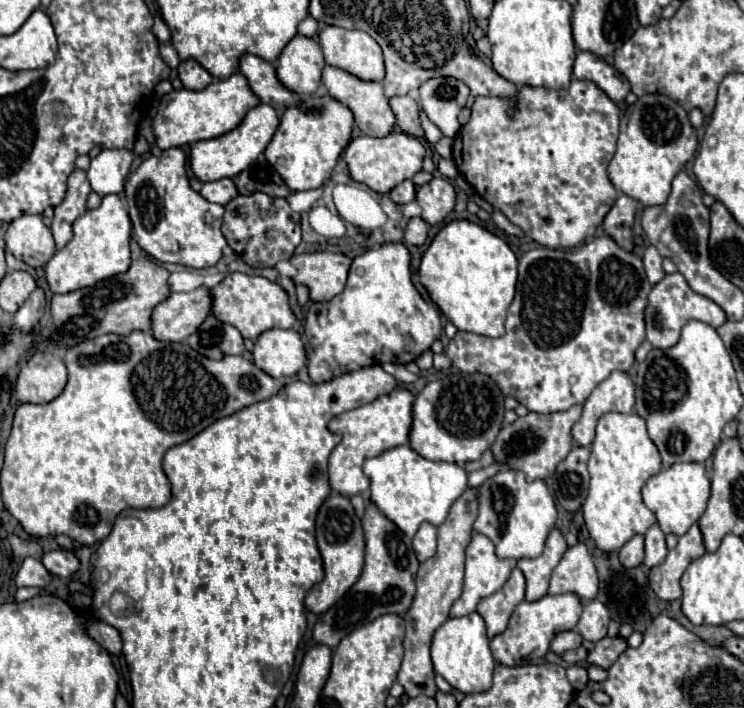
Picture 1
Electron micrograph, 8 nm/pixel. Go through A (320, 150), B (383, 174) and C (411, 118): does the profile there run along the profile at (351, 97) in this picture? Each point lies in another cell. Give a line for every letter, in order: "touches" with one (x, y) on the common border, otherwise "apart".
A: touches (342, 104)
B: touches (379, 136)
C: touches (393, 113)

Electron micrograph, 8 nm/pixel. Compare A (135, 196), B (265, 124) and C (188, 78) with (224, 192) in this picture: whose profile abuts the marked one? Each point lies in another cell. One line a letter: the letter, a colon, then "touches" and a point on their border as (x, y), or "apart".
A: touches (209, 200)
B: touches (218, 178)
C: apart

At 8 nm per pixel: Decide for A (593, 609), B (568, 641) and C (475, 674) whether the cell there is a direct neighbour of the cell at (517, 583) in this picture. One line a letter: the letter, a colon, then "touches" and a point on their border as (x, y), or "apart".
A: apart
B: apart
C: touches (484, 623)

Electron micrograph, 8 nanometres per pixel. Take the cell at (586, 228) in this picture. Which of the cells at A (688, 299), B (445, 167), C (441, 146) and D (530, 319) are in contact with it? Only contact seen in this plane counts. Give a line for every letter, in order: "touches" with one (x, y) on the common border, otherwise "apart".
A: apart
B: touches (456, 165)
C: touches (452, 148)
D: touches (568, 247)

